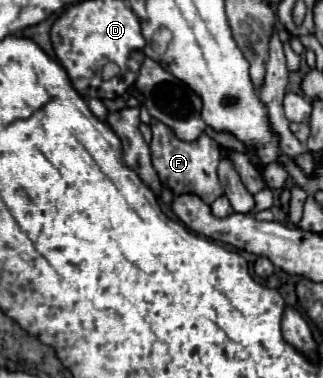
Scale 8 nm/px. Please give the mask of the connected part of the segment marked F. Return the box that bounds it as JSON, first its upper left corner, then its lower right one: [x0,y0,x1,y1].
[150,118,224,204]

